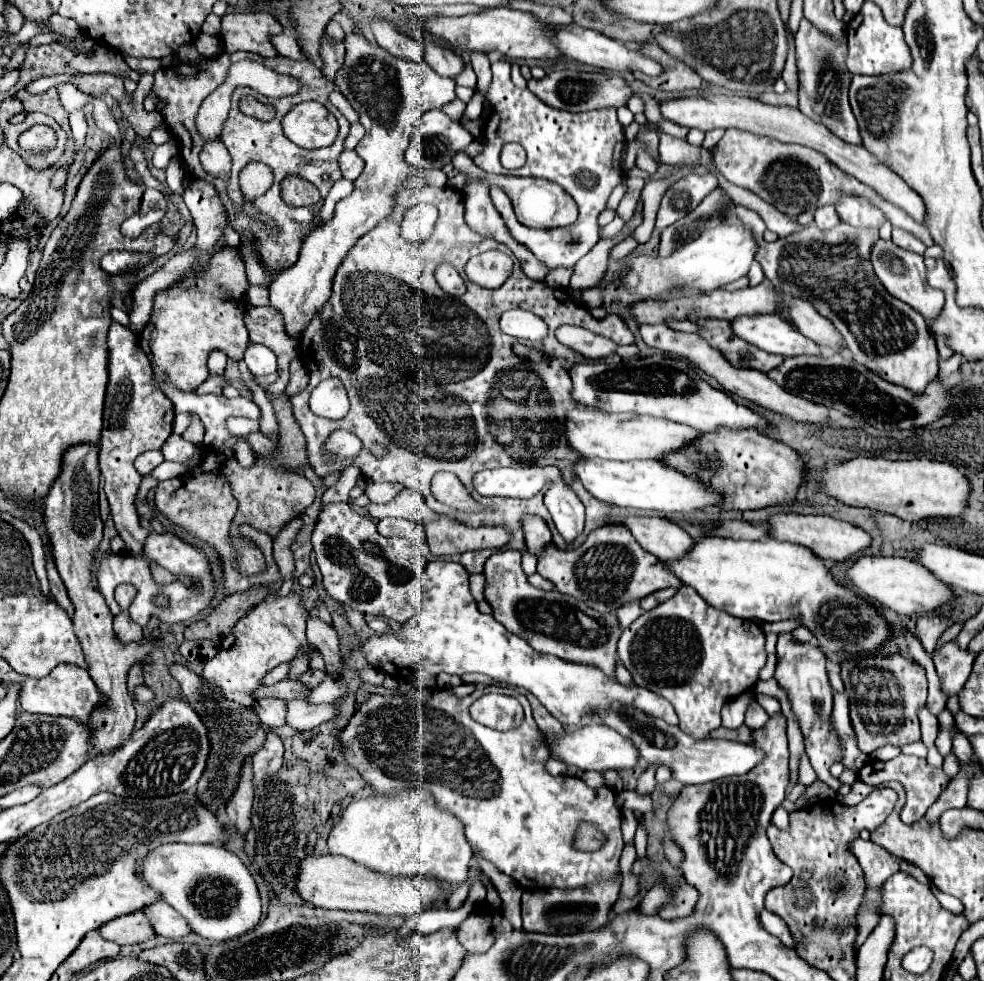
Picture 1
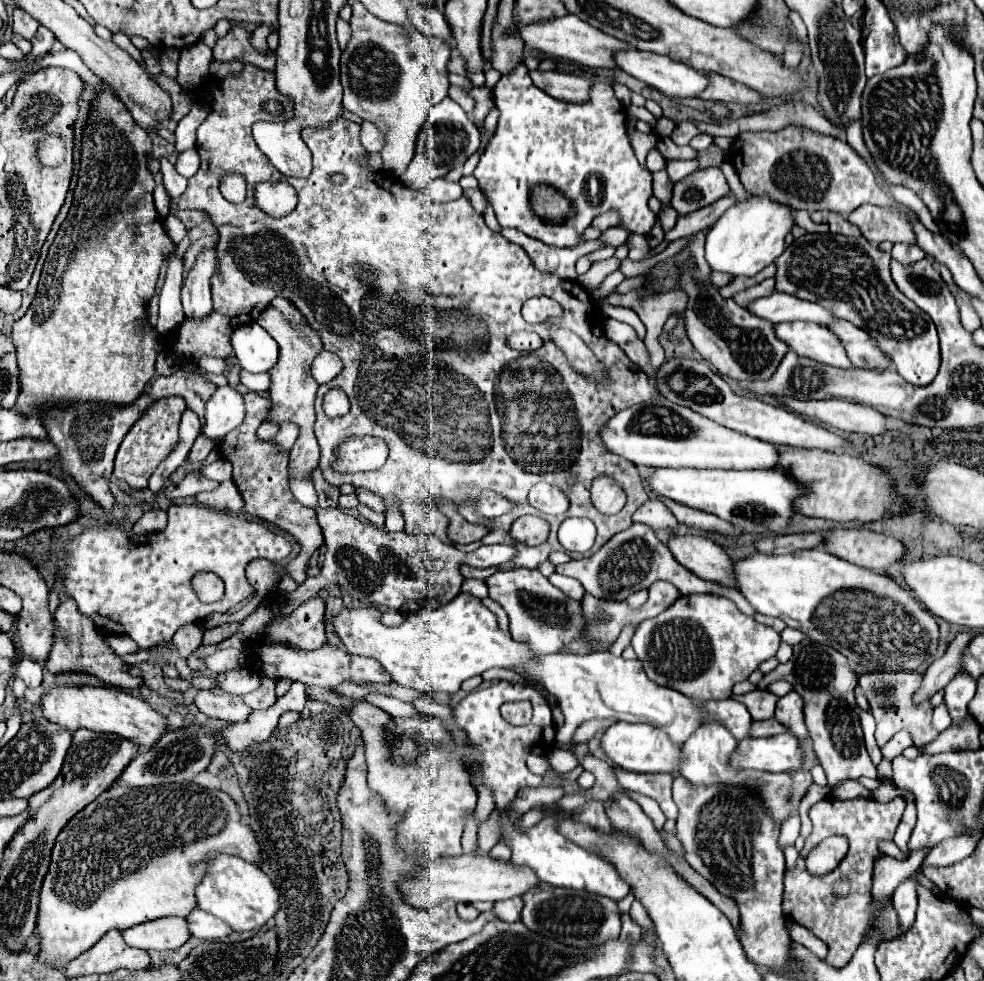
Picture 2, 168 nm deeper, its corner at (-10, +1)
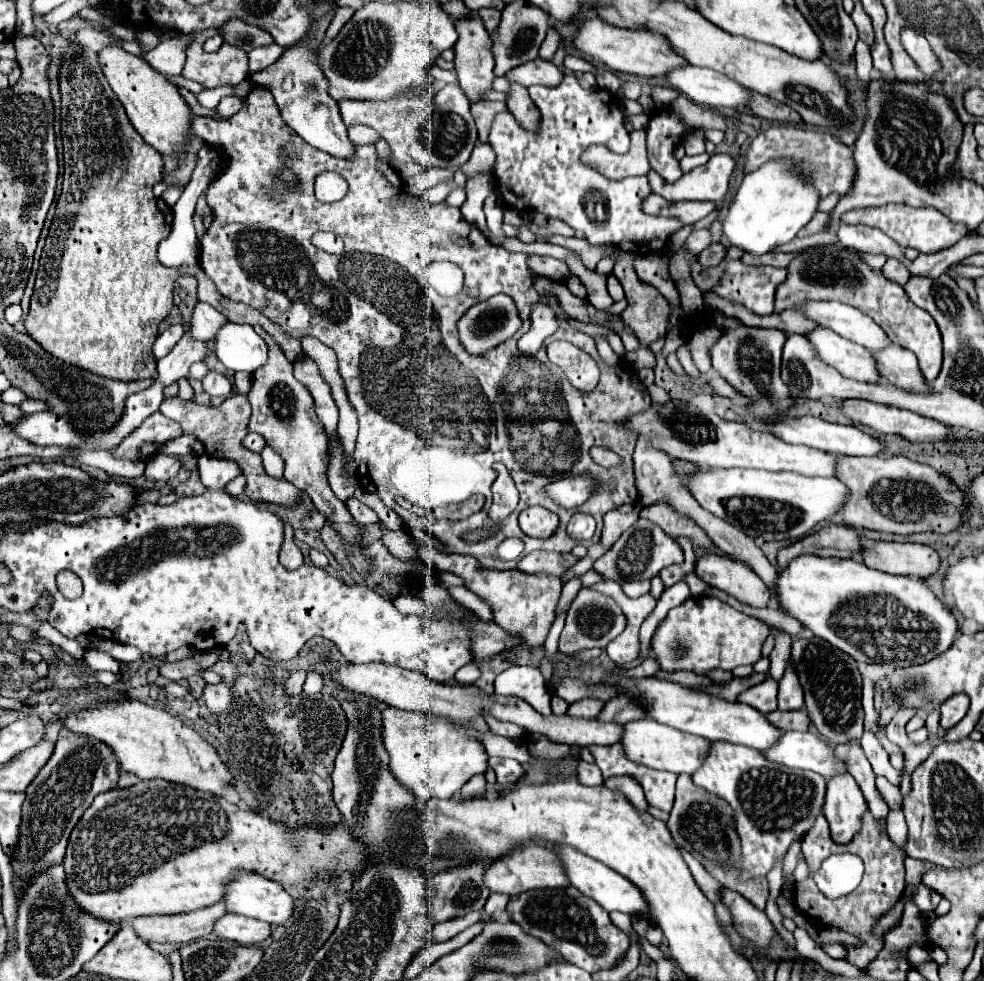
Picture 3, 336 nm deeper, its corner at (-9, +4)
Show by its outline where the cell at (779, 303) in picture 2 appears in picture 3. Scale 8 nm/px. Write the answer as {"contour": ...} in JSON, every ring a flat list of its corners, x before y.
{"contour":[[809,302,801,308,811,320,821,324,823,328,831,328,833,332,841,334,843,338,861,344,873,352,887,348,891,340,881,330,873,318,865,316,857,308,841,302]]}

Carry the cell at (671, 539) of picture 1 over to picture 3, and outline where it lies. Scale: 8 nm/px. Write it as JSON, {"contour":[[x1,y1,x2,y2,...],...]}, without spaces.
{"contour":[[703,554,697,558,695,574,709,586,727,592,729,596,737,598,747,606,753,608,769,606,771,600,769,588,745,562,737,562,729,556]]}

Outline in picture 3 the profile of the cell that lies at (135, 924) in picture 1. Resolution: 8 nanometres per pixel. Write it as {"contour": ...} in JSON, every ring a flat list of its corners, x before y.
{"contour":[[217,902,209,908,199,908,197,912,177,916,137,916,137,920,133,920,133,928,147,944,187,944,209,936,213,932,213,924,223,914,227,914,227,908,223,902]]}

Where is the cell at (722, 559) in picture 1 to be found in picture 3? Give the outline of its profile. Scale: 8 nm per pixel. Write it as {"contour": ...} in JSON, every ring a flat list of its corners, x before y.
{"contour":[[811,554,797,556,785,570,779,570,775,592,787,614,795,616,815,636,853,656,857,662,873,662,889,668,923,664,949,650,959,634,959,624,953,612,943,606,943,602,921,578,885,574,867,568,857,560,821,558]]}

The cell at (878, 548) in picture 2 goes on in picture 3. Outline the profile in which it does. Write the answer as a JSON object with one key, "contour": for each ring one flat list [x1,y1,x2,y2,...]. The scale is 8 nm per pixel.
{"contour":[[865,542,861,560,875,570,887,574,903,574,913,578,929,578,939,566,941,558,931,546,897,544,897,542]]}

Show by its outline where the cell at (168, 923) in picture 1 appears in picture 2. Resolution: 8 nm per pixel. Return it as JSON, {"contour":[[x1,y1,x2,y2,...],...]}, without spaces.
{"contour":[[200,909,190,911,186,921,188,921,188,927,190,927,190,935,198,937,198,939,214,941,214,939,220,939,220,937,232,933,232,929,226,923,222,923,214,915,210,915,206,911,200,911]]}

